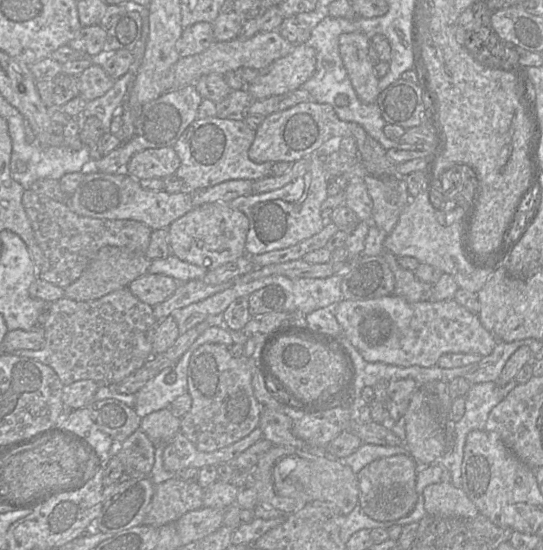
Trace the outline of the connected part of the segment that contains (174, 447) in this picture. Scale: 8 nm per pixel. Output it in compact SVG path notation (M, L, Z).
M260 427L255 428L249 435L225 448L203 452L181 432L165 445L163 452L164 468L176 474L181 470L192 467L200 469L204 466L218 466L237 458L242 452L264 438Z

